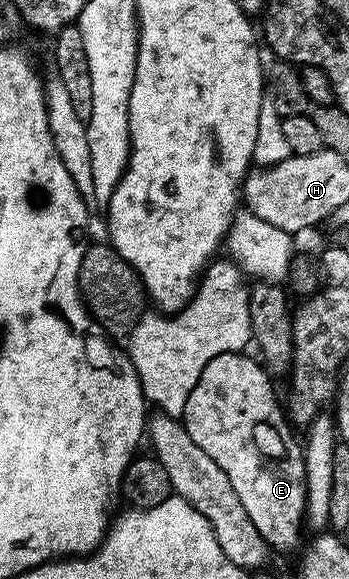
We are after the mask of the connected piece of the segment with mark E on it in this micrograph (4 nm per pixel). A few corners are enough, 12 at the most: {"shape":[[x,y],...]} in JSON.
{"shape":[[257,359],[204,366],[180,417],[274,551],[302,540],[306,457]]}

